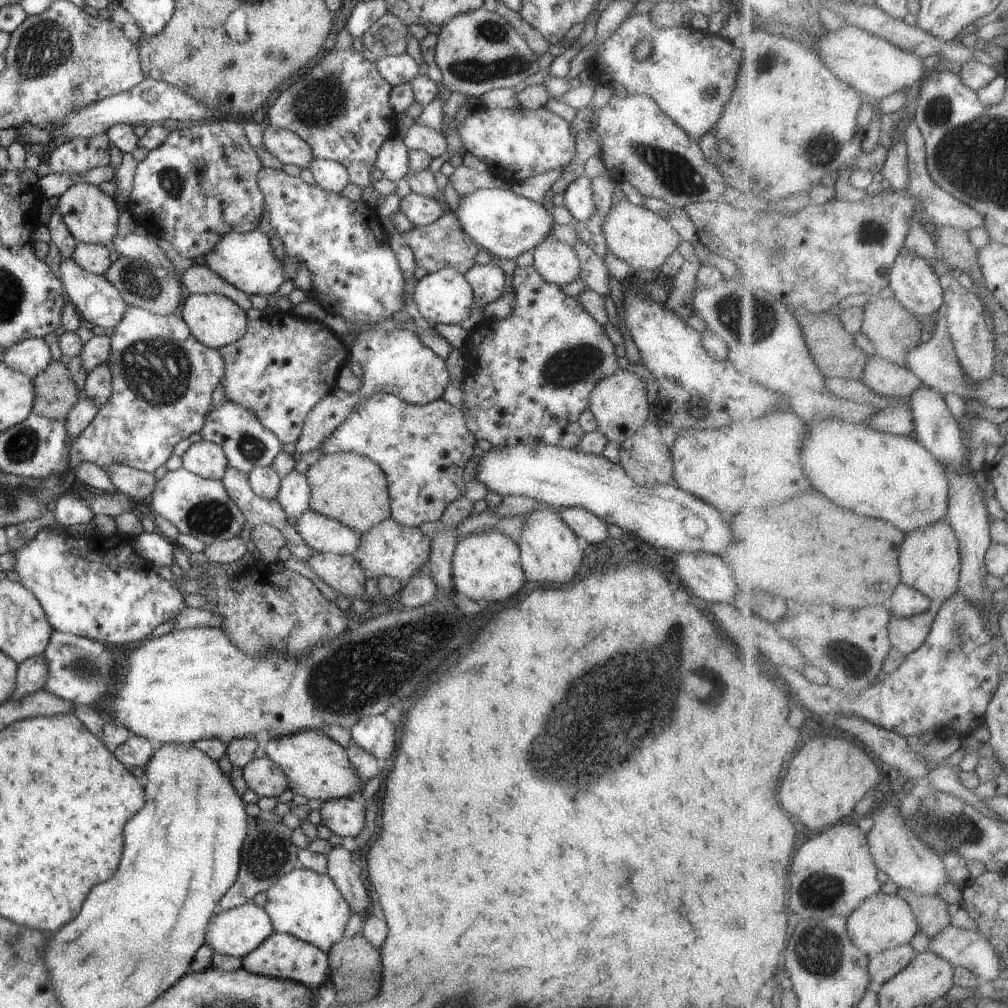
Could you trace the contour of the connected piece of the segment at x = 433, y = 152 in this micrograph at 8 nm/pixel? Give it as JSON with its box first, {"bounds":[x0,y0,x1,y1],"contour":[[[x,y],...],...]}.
{"bounds":[403,123,449,158],"contour":[[[414,123],[407,131],[403,132],[403,141],[409,149],[424,151],[432,158],[442,156],[449,152],[447,139],[444,134],[422,124]]]}

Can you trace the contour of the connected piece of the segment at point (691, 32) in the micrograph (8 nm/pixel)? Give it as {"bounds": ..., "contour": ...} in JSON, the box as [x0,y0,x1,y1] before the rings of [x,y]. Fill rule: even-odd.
{"bounds":[588,13,742,142],"contour":[[[641,13],[628,16],[614,34],[610,34],[596,46],[596,55],[590,61],[594,69],[591,70],[589,65],[588,70],[592,74],[591,84],[602,84],[613,89],[622,86],[622,89],[628,90],[628,94],[650,96],[662,112],[668,114],[694,142],[698,142],[704,134],[714,132],[717,120],[720,120],[724,106],[728,104],[732,91],[736,88],[736,77],[742,59],[740,49],[732,41],[718,35],[715,28],[710,28],[707,33],[692,27],[658,28],[650,20],[650,14]],[[640,42],[652,44],[652,54],[644,60],[636,60],[634,56],[634,48]]]}

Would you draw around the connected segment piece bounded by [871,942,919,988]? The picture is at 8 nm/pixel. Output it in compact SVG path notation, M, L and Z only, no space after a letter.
M910 942L872 956L871 974L874 985L879 988L895 976L898 976L916 960L918 955L918 950Z

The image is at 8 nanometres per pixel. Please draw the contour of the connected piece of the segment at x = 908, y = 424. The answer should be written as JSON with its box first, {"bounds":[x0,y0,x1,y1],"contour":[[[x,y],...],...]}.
{"bounds":[869,403,916,435],"contour":[[[912,403],[898,404],[881,410],[869,420],[872,428],[880,432],[888,432],[898,435],[915,435],[916,434],[916,414]]]}

